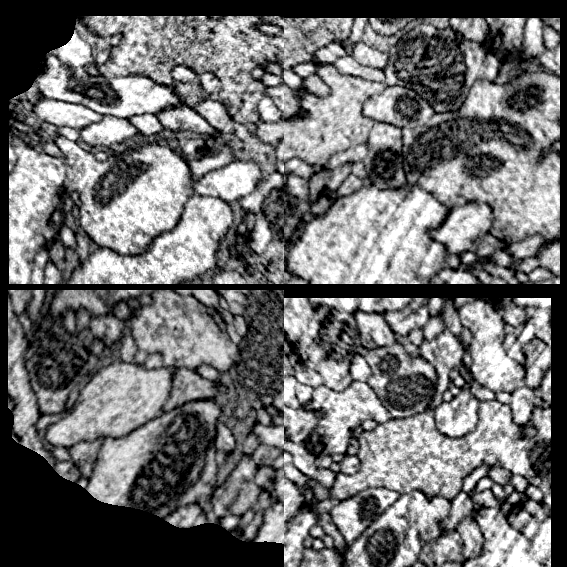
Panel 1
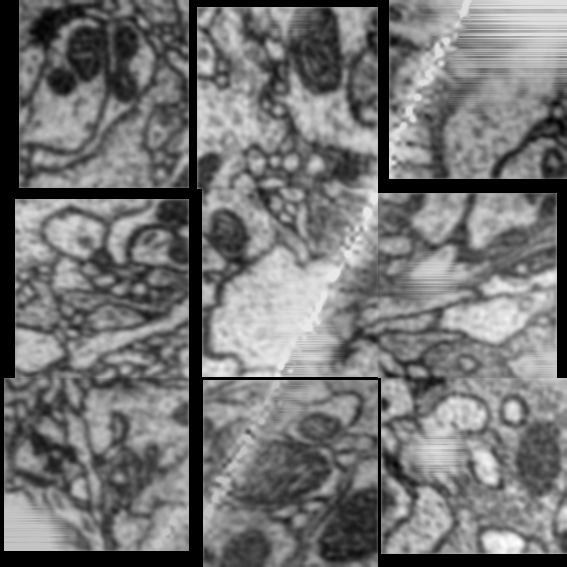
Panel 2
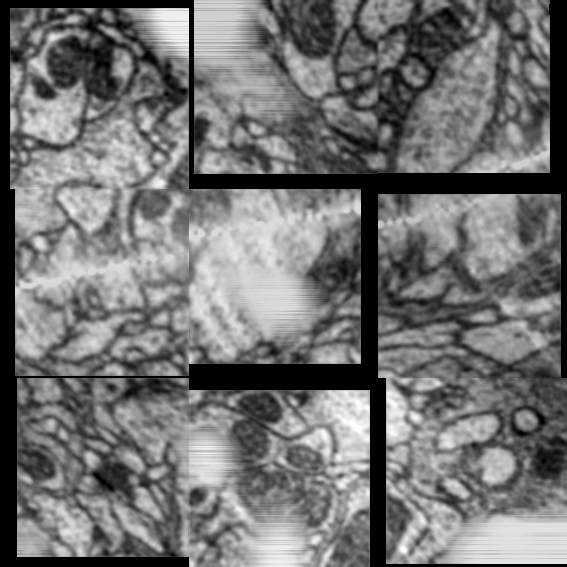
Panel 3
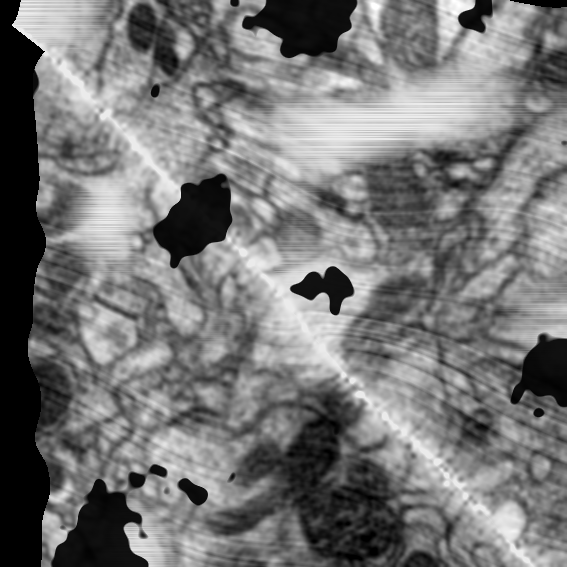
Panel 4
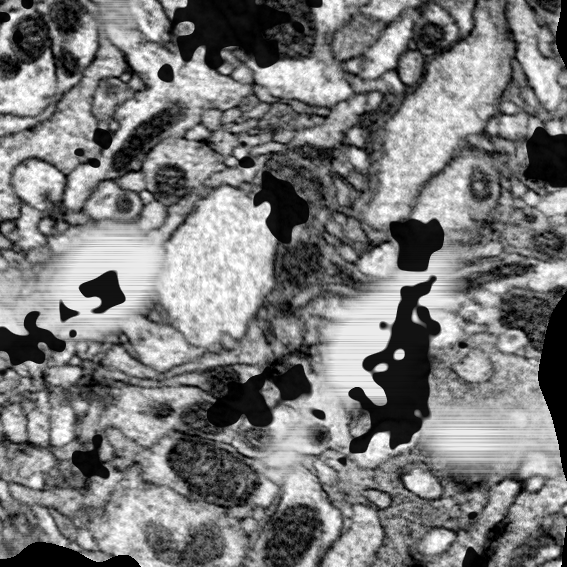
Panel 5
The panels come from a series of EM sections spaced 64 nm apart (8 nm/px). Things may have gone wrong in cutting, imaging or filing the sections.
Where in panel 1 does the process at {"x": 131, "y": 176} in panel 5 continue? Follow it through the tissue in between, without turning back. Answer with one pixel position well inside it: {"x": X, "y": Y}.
{"x": 360, "y": 371}

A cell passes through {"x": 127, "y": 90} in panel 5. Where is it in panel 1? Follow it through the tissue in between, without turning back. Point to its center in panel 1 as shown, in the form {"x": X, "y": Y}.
{"x": 349, "y": 465}

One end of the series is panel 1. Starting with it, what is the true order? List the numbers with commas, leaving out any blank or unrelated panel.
1, 4, 3, 2, 5

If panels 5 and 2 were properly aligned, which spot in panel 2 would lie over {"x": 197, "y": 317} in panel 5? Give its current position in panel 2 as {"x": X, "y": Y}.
{"x": 253, "y": 340}

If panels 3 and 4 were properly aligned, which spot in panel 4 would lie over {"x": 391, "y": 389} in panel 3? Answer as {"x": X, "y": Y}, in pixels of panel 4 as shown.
{"x": 440, "y": 400}

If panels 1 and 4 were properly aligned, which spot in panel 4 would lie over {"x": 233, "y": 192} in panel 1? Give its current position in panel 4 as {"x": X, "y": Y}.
{"x": 467, "y": 288}

